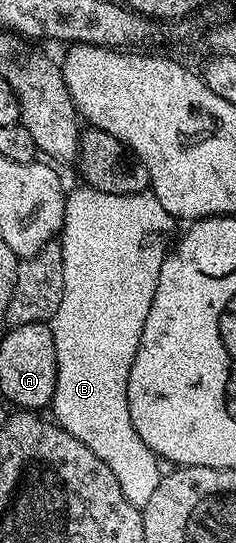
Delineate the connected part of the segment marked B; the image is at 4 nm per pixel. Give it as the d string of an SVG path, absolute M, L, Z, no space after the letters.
M79 185L76 191L68 190L66 192L65 217L63 218L63 230L61 232L61 246L63 248L63 292L61 293L61 305L57 305L57 313L49 320L49 326L53 333L53 345L57 349L57 385L55 392L49 404L50 414L54 422L58 423L61 429L73 433L81 445L93 449L109 469L113 469L113 477L121 485L121 493L125 493L128 501L138 508L143 508L153 497L153 489L157 489L161 478L161 460L141 441L137 429L133 429L133 421L129 417L129 397L127 396L127 386L129 385L129 369L133 365L133 357L139 348L141 333L145 329L145 317L149 317L149 305L153 305L153 297L157 293L157 277L161 273L161 265L164 257L167 256L169 248L172 246L171 230L177 227L176 220L171 218L169 213L157 201L153 193L144 193L141 195L114 195L113 193L101 193L97 189L86 185Z

